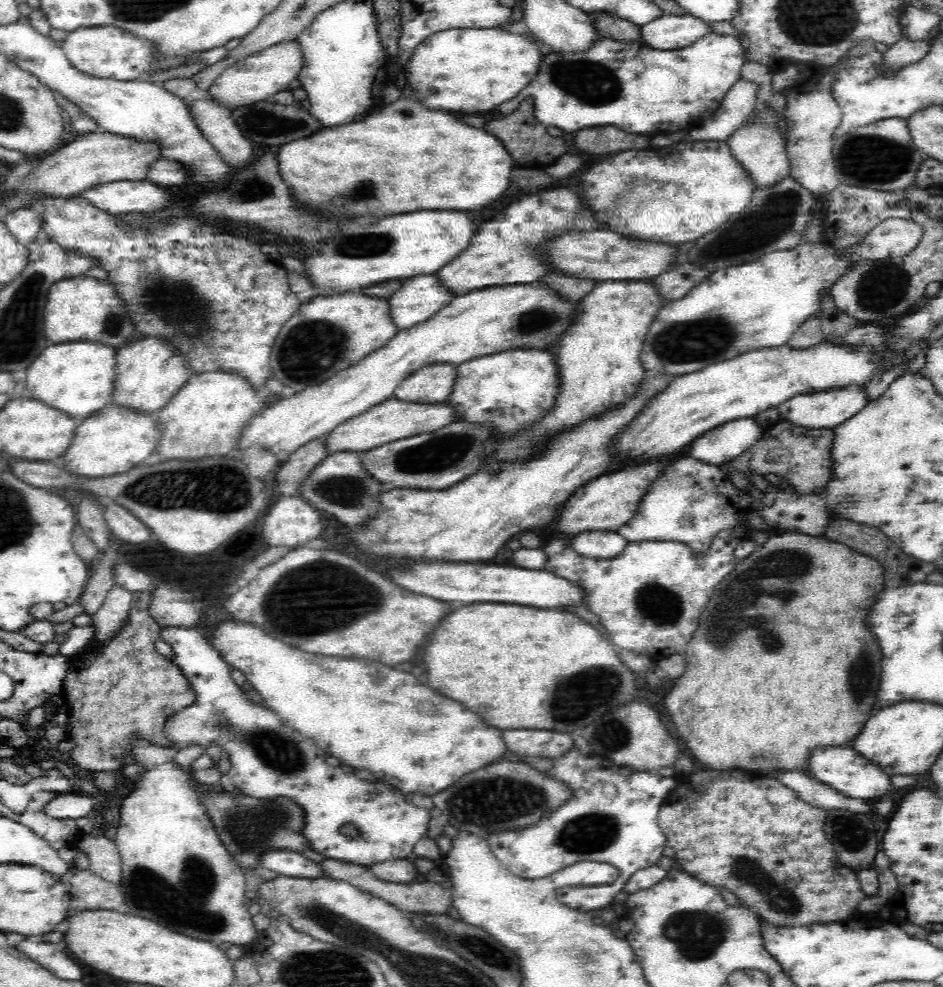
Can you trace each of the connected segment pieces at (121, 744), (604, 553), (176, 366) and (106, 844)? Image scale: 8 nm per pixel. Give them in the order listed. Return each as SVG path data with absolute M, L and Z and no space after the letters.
M150 590L140 591L139 593L133 593L133 602L131 603L130 617L128 617L125 627L117 634L116 637L111 638L108 641L108 644L105 644L101 650L96 651L95 653L86 653L86 650L82 654L78 654L75 657L72 657L71 665L69 666L67 677L65 678L65 683L63 686L65 702L68 702L68 708L70 708L70 722L68 722L68 740L76 744L76 748L72 750L72 762L80 768L84 768L84 774L89 771L96 772L106 772L109 770L120 771L120 768L126 764L126 756L128 752L133 750L131 746L130 738L134 734L141 736L143 740L150 742L152 745L158 748L170 749L171 742L166 739L166 736L163 732L164 722L166 718L169 718L172 714L180 712L180 710L185 709L194 702L194 691L190 687L190 681L182 675L181 670L178 669L176 665L165 656L158 654L156 649L154 649L154 642L158 640L158 632L160 632L160 625L149 614L149 605L150 605Z
M593 531L575 535L570 541L572 548L588 558L614 558L622 553L627 540L617 533Z
M143 336L138 337L138 340L132 344L127 343L117 348L115 354L117 375L113 382L110 402L118 406L127 406L132 411L143 410L146 413L156 414L195 374L187 366L187 360L178 360L180 356L182 354L176 352L173 346L158 344L158 340L152 342Z
M83 834L76 844L89 860L89 869L100 878L120 885L121 854L113 840L104 835Z

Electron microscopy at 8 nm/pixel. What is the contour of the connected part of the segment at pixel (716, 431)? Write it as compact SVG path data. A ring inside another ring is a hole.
M739 418L730 422L726 422L722 426L716 426L712 430L698 436L696 440L690 444L689 455L686 458L694 458L702 463L710 463L712 466L718 466L738 458L750 446L756 444L762 436L764 429L756 423L754 418Z

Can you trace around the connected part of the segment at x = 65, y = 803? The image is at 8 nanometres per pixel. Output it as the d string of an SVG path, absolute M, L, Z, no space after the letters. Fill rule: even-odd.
M54 793L54 798L44 807L48 817L58 820L84 818L94 806L92 797L80 796L72 793Z

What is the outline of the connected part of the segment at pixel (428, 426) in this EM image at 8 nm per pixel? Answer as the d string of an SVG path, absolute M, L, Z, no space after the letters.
M395 396L370 407L366 412L349 418L346 422L336 426L334 430L324 435L326 454L331 455L338 451L360 453L369 451L384 443L394 442L398 439L408 438L418 434L434 432L444 428L446 424L458 421L456 409L445 403L412 403L404 402Z

